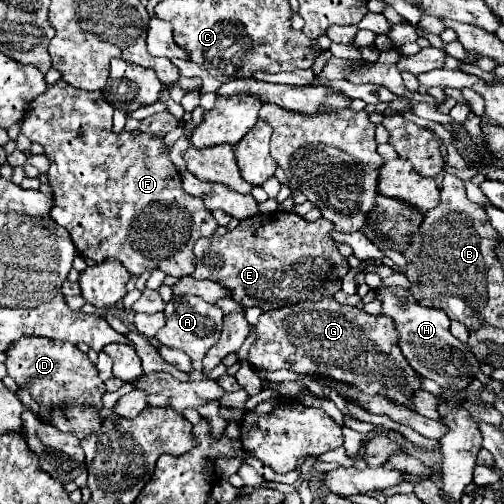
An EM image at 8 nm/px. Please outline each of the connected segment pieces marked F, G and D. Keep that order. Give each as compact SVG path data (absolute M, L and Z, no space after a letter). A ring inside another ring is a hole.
M65 81L49 85L47 91L31 103L21 123L21 133L45 147L45 155L51 161L47 179L53 189L49 217L69 231L81 257L99 263L117 259L131 275L141 275L147 269L161 269L173 277L193 273L193 245L197 239L213 235L217 231L217 221L201 199L183 191L181 175L167 159L169 153L163 139L153 139L153 135L131 135L129 131L113 133L113 107L103 99L101 91L81 91Z
M325 297L317 303L305 301L261 313L255 333L257 343L247 355L247 361L255 367L319 373L355 385L363 393L383 395L405 409L415 409L411 399L421 389L421 377L401 353L399 335L389 315L373 317L359 307L339 305L333 297Z
M23 337L19 339L19 343L15 343L9 351L7 351L7 373L17 381L17 385L21 389L27 389L33 399L39 403L41 407L41 419L49 421L51 425L55 425L61 431L73 433L77 439L85 439L91 433L97 433L101 429L103 419L97 417L97 411L103 407L101 395L105 391L105 383L99 379L95 365L87 359L85 353L81 353L73 343L57 343L57 341L49 341L49 339L41 339L41 337Z

